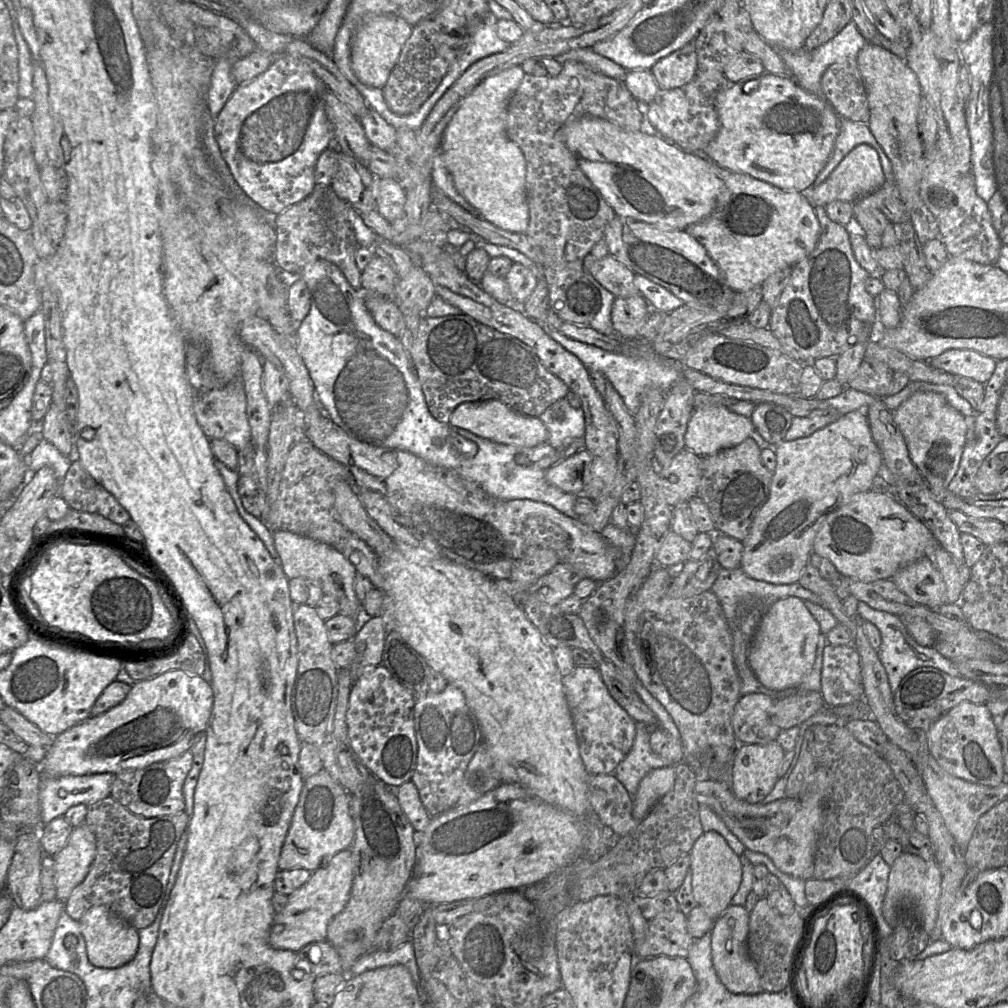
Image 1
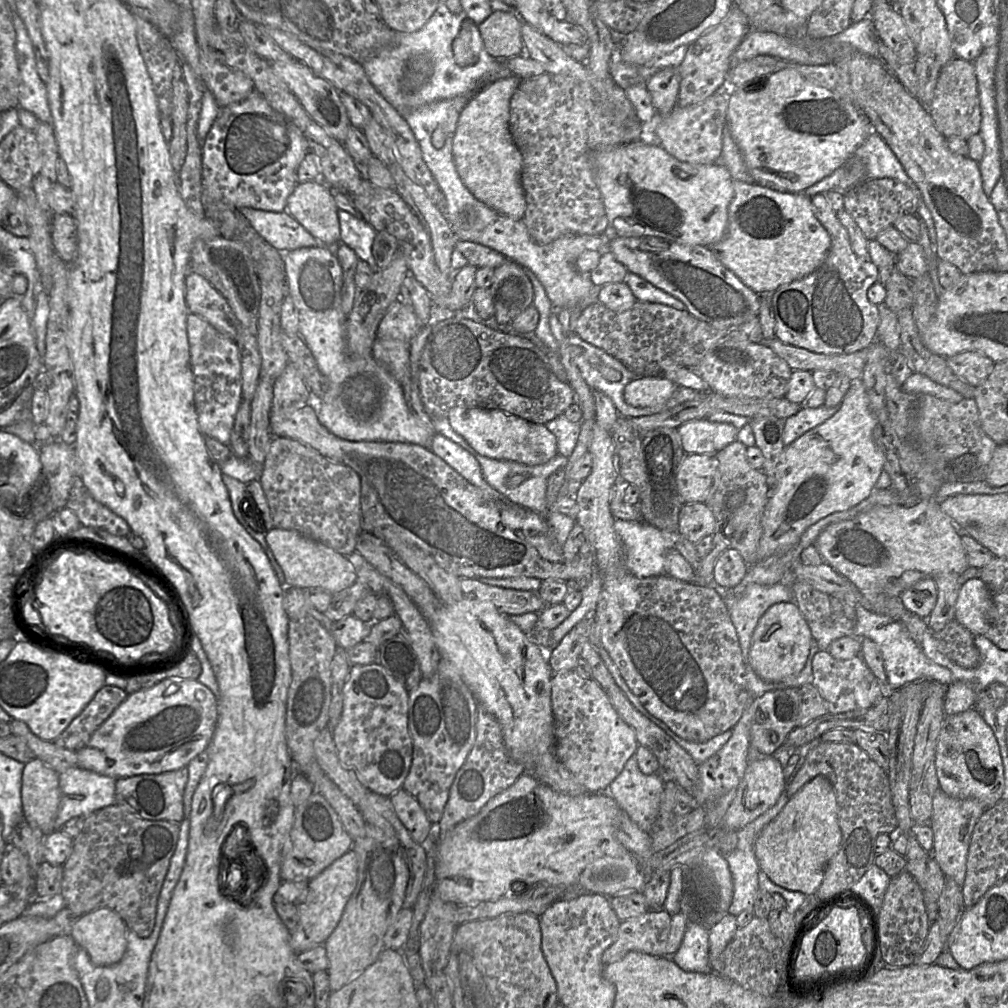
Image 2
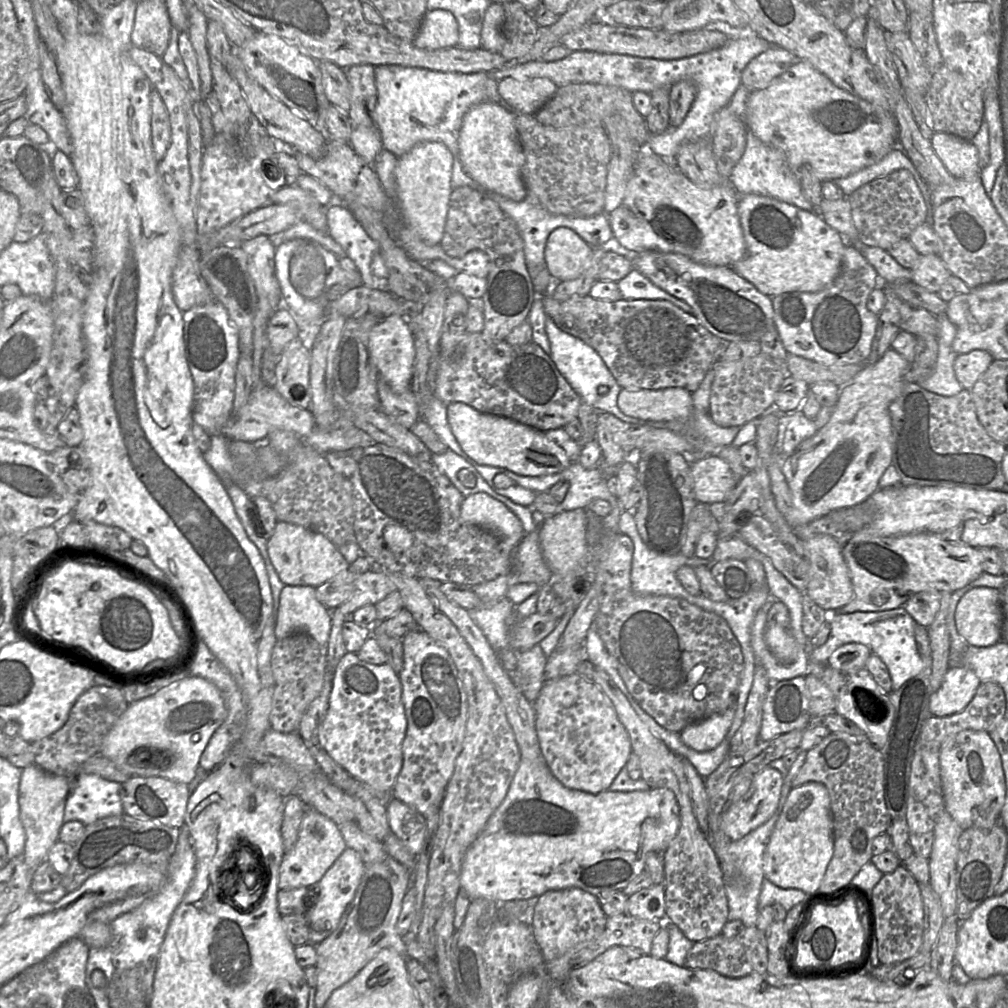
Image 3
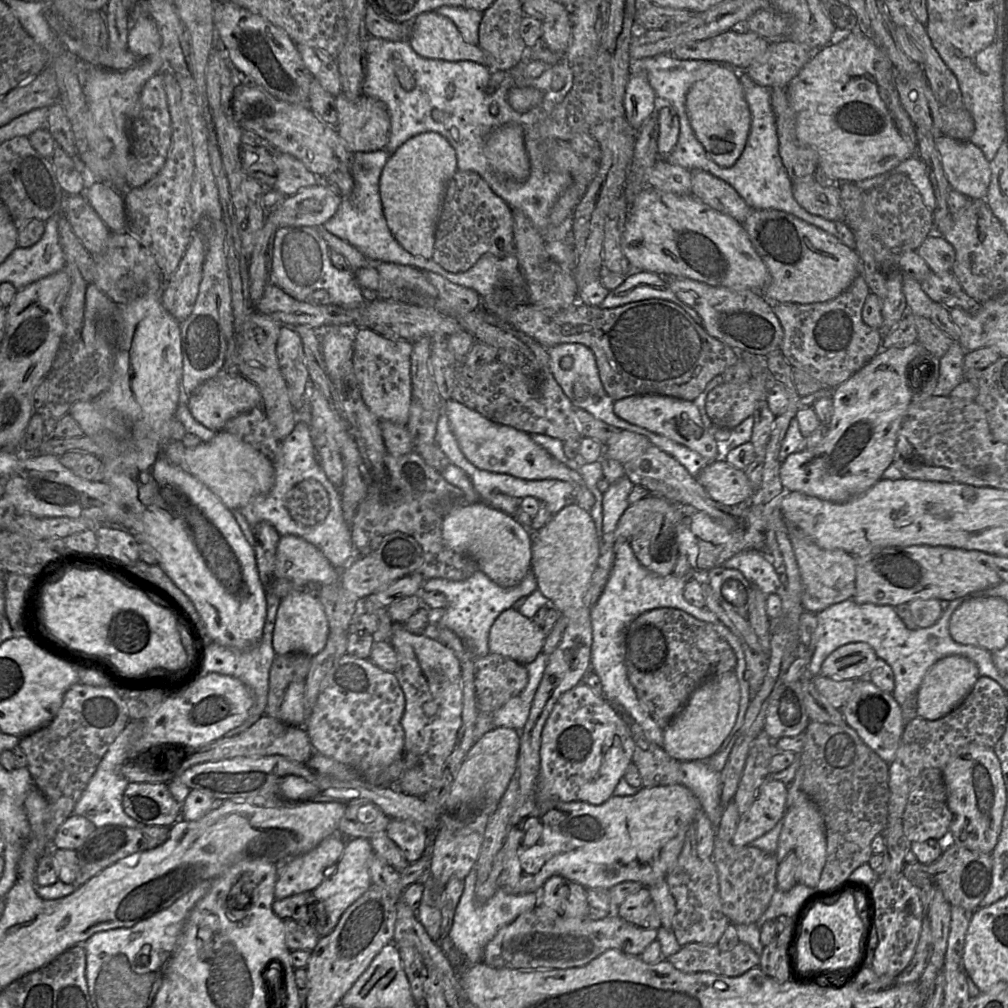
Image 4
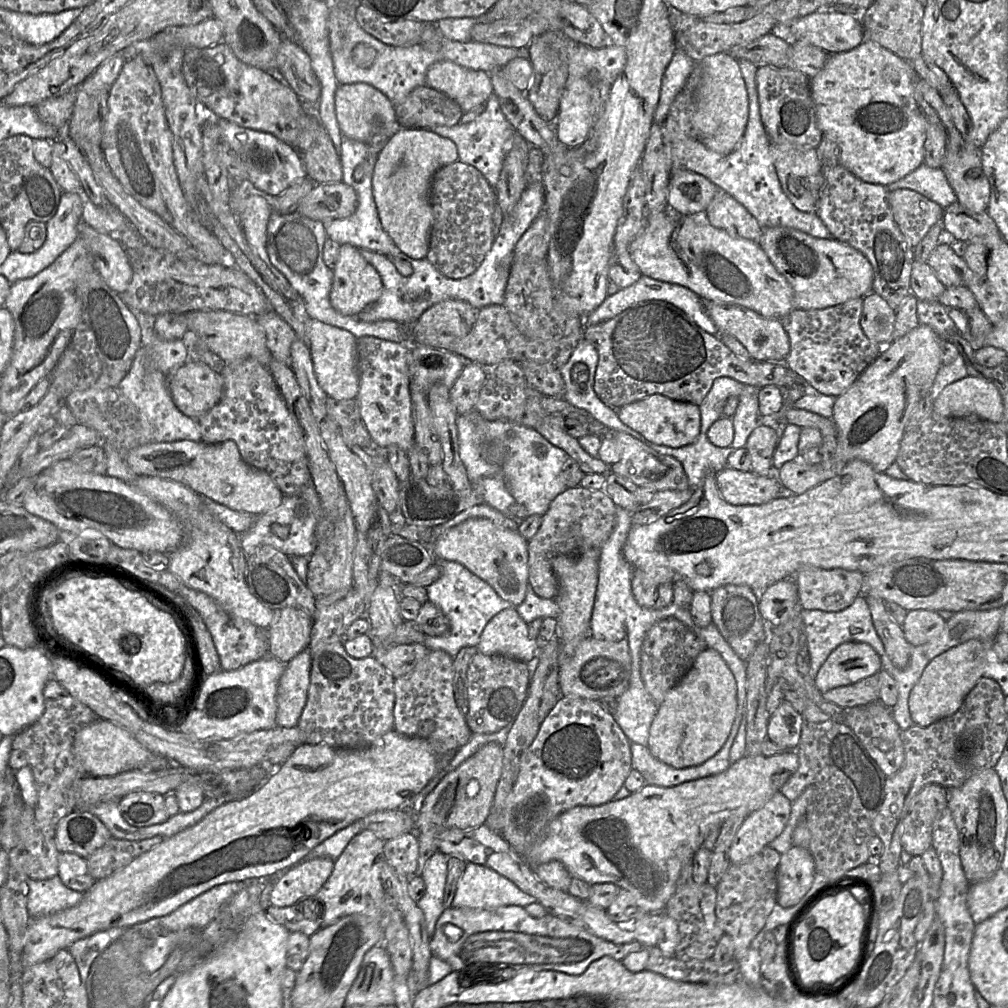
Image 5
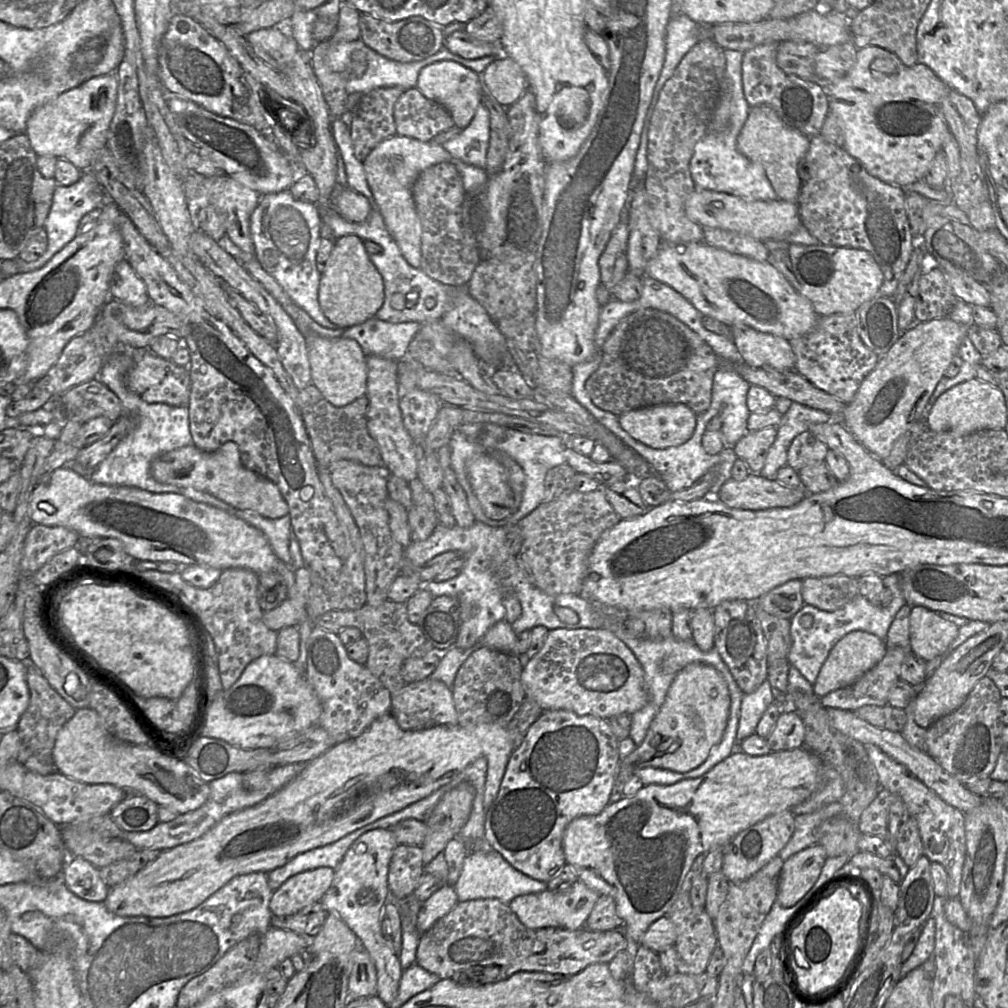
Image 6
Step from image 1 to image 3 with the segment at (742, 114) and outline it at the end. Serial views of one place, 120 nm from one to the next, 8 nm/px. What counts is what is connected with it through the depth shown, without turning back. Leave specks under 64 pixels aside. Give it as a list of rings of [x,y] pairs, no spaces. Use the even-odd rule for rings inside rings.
[[[797,60],[767,89],[751,91],[744,121],[747,129],[756,137],[784,154],[792,170],[805,166],[820,182],[843,178],[877,163],[890,150],[898,146],[899,128],[891,111],[838,88],[804,60]]]

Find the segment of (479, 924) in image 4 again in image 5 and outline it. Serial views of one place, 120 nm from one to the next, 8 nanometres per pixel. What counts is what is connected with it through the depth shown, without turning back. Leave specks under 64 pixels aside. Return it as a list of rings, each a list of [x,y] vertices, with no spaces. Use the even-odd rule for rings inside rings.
[[[467,863],[458,881],[452,906],[472,909],[495,909],[501,906],[525,907],[537,902],[514,882],[485,865]]]

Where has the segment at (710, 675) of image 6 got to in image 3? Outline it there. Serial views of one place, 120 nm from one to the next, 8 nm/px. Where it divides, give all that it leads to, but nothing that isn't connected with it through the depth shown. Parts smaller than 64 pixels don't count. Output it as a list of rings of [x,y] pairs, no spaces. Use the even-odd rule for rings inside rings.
[[[736,706],[686,726],[680,733],[681,741],[688,747],[706,752],[718,747],[726,738],[733,723]]]

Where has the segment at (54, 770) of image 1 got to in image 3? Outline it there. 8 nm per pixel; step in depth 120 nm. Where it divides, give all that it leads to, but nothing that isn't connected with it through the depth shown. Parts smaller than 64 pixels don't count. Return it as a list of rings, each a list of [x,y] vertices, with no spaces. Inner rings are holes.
[[[188,675],[171,683],[154,695],[128,704],[127,709],[115,722],[105,736],[100,754],[116,764],[120,771],[130,776],[160,777],[171,781],[189,784],[197,773],[200,758],[208,742],[226,718],[226,706],[220,690],[208,680]],[[153,747],[163,749],[165,758],[145,755],[141,748]]]

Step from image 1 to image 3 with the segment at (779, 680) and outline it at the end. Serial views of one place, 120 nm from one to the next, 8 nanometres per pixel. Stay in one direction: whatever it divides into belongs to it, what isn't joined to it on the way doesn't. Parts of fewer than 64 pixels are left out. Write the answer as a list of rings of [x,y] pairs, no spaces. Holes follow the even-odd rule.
[[[776,599],[768,612],[764,639],[781,664],[793,663],[799,655],[799,644],[792,634],[788,608]]]

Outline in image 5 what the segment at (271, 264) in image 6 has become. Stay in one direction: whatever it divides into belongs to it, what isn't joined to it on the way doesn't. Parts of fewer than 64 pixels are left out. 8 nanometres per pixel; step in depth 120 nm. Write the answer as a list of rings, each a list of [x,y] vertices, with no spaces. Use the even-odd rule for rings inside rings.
[[[297,211],[291,214],[273,212],[267,225],[266,250],[272,265],[283,274],[293,289],[300,295],[310,318],[350,332],[357,339],[373,336],[376,338],[408,344],[406,326],[393,320],[375,322],[361,321],[357,316],[346,316],[331,305],[329,293],[333,270],[323,261],[323,247],[328,236],[322,222],[309,219]]]

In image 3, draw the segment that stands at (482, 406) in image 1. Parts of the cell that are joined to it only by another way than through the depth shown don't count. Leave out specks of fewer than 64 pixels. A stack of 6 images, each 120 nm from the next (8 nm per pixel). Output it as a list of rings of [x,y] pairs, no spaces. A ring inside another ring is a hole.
[[[462,402],[447,405],[447,419],[462,450],[478,464],[504,468],[524,476],[555,474],[570,465],[565,451],[548,439],[545,432],[516,420],[479,412]]]

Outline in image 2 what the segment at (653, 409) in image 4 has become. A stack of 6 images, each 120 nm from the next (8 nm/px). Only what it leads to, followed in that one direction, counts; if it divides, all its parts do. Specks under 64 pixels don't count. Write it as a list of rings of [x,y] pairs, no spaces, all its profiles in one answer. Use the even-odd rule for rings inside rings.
[[[640,377],[625,387],[624,399],[636,408],[653,407],[665,404],[677,388],[664,377]]]

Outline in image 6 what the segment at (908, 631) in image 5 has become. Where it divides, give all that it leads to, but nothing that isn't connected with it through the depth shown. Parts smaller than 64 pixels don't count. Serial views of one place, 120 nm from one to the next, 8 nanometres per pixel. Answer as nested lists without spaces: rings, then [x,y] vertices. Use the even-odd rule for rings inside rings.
[[[912,606],[910,645],[912,652],[925,661],[942,655],[957,637],[959,627],[924,606]]]

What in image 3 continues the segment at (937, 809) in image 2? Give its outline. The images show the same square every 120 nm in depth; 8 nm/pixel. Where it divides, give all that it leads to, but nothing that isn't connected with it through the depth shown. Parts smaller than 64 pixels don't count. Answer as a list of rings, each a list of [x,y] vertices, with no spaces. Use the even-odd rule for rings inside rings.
[[[946,810],[938,817],[933,830],[934,843],[929,858],[930,885],[940,898],[944,918],[956,914],[958,840],[962,832],[963,829]]]

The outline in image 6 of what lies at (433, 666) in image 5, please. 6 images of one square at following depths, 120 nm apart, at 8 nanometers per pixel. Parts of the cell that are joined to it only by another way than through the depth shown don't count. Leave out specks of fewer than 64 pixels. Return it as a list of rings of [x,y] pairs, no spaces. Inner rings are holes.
[[[428,678],[406,683],[401,690],[391,694],[391,714],[403,730],[423,730],[435,726],[458,725],[452,689],[439,680]]]

